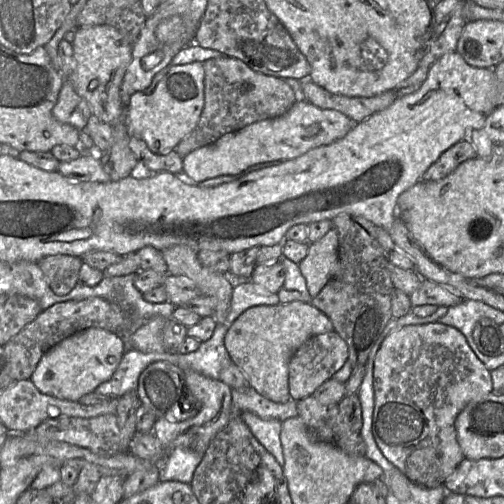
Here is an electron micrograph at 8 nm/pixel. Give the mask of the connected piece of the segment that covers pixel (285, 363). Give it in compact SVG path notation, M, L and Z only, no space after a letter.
M292 301L246 309L230 325L224 345L231 361L244 373L249 386L261 396L286 403L292 399L288 388L288 367L295 351L312 336L334 330L331 320L310 303Z

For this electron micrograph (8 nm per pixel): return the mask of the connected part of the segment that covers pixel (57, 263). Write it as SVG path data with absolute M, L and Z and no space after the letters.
M53 255L39 260L37 264L51 290L56 295L65 295L77 285L83 262L80 257Z

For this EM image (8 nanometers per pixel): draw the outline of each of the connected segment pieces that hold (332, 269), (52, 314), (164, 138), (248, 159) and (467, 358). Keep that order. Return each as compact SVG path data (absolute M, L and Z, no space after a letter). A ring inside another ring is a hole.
M332 227L321 239L309 243L307 255L298 265L309 294L314 298L330 280L342 272L337 230Z
M100 297L56 303L42 311L5 343L4 349L10 362L10 376L14 381L30 379L42 356L53 346L77 332L88 328L102 328L113 333L121 333L130 329L130 323L131 315L128 312Z
M202 62L170 64L159 71L148 88L135 92L126 103L124 120L131 136L142 139L155 154L167 154L197 125L204 107L204 67Z
M298 99L279 117L257 121L190 152L183 157L181 175L199 183L222 175L234 175L256 164L294 159L344 137L354 125L352 119L340 111L320 109L305 99Z
M434 322L408 325L390 333L383 341L374 361L374 410L372 432L385 458L416 484L444 485L458 464L465 458L457 438L455 420L473 400L494 391L491 371L470 348L465 336L455 327ZM432 447L437 452L434 467L425 472L409 470L406 461L413 450Z

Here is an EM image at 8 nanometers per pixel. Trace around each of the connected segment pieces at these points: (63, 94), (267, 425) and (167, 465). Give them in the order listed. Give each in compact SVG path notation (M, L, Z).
M68 79L63 83L52 114L59 122L70 124L81 132L93 115L89 103L77 94Z
M241 412L240 417L263 447L273 455L278 464L284 466L284 456L280 442L282 422L276 419L265 420L251 412Z
M183 448L173 449L163 457L163 464L158 468L159 481L179 481L190 484L201 459L202 457Z

